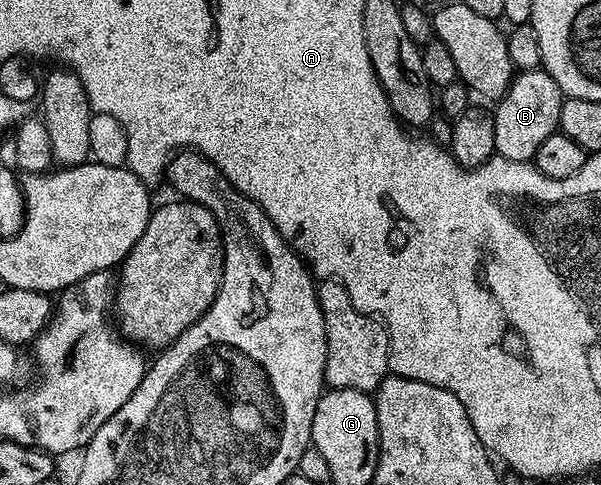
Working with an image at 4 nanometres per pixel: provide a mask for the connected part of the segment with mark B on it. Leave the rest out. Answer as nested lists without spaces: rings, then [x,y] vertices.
[[[519,70],[511,80],[511,87],[498,99],[494,107],[495,115],[495,154],[505,160],[531,162],[537,148],[550,134],[559,130],[559,117],[565,95],[547,71]]]

